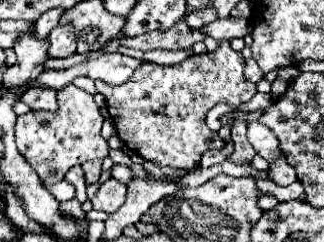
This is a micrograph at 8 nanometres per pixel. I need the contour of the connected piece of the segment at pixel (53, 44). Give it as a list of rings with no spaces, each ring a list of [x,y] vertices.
[[[55,27],[47,39],[51,59],[65,59],[75,53],[75,33],[71,27]]]

